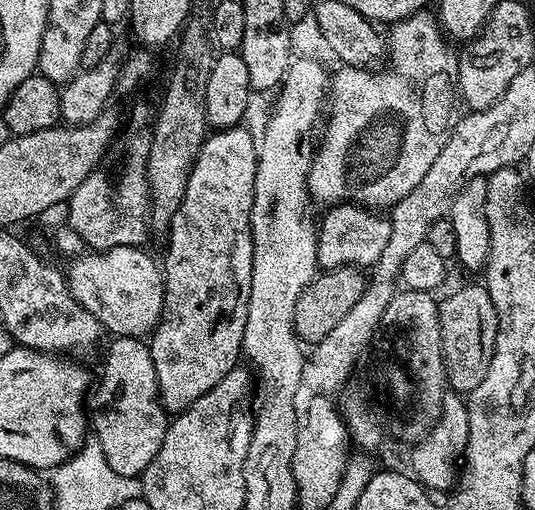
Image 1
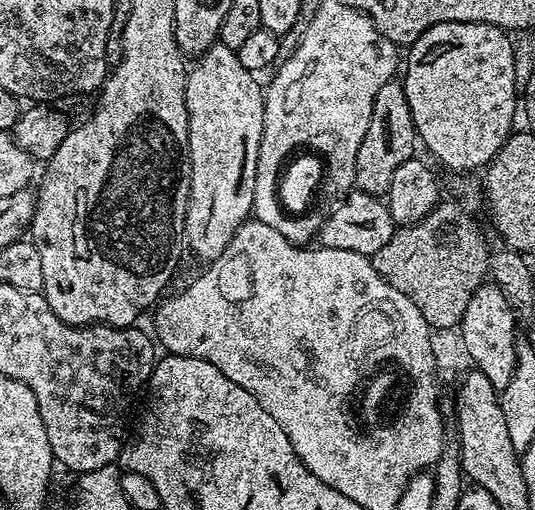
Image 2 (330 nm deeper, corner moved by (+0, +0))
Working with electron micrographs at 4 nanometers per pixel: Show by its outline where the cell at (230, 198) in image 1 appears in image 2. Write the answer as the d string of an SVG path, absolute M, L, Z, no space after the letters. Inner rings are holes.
M222 43L211 44L205 52L199 53L196 65L191 65L184 82L184 97L186 98L186 114L188 115L188 153L190 154L190 194L188 195L188 209L184 219L184 238L187 251L192 251L203 262L217 260L226 250L234 238L236 231L244 225L244 221L253 215L252 203L254 202L254 174L258 170L258 146L262 142L262 126L264 125L264 94L265 89L259 84L257 77L242 62L238 62L235 48Z

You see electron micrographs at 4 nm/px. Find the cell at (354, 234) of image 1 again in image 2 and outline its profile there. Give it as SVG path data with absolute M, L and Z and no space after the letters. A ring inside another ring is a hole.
M390 79L378 90L378 98L374 98L370 126L366 126L366 138L362 138L362 146L358 146L356 188L383 197L390 186L390 178L394 178L394 170L398 170L402 162L413 159L417 155L416 148L418 152L418 137L406 102L406 90L399 79Z

